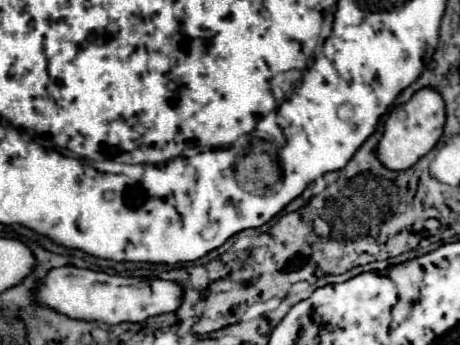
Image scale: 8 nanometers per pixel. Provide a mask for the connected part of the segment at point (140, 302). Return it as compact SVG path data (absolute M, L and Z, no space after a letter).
M59 267L51 269L45 277L45 283L37 289L37 301L63 313L73 319L101 321L101 323L143 323L149 317L161 313L173 313L181 305L181 285L165 279L139 279L139 277L121 277L107 275L103 271L77 269L77 267Z

